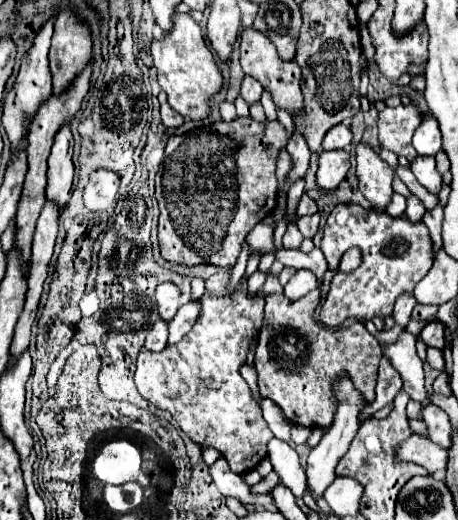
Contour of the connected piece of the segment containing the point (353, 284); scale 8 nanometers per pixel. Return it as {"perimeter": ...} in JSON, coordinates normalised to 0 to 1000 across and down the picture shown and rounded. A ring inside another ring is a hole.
{"perimeter":[[[736,394],[705,440],[701,483],[718,506],[718,517],[731,525],[723,537],[723,552],[714,575],[697,598],[697,613],[710,625],[736,629],[758,617],[758,610],[849,610],[858,598],[858,583],[876,563],[897,563],[910,540],[919,540],[945,498],[941,498],[941,460],[932,437],[924,429],[893,429],[884,417],[858,421],[845,410],[801,406],[788,394]],[[762,475],[784,475],[793,487],[793,506],[766,521],[745,525],[740,502],[745,490]]]}

